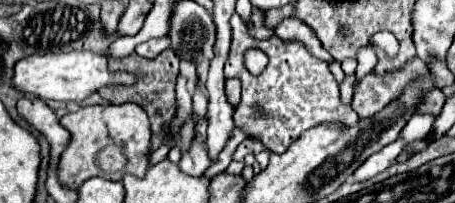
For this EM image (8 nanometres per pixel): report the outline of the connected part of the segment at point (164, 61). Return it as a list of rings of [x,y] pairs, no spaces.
[[[163,50],[159,56],[155,58],[143,58],[143,56],[137,56],[137,54],[131,54],[127,58],[121,58],[121,60],[111,60],[111,70],[117,72],[117,70],[125,70],[129,74],[135,76],[135,84],[131,86],[121,86],[121,84],[113,84],[113,86],[105,86],[99,92],[101,98],[105,98],[107,102],[111,104],[119,104],[119,102],[135,102],[139,104],[143,110],[147,110],[149,114],[149,122],[151,122],[151,150],[149,152],[155,152],[161,144],[169,144],[171,148],[175,144],[179,144],[181,148],[181,154],[185,154],[189,148],[191,148],[191,142],[195,138],[195,122],[193,118],[187,118],[183,122],[183,126],[179,128],[179,136],[175,138],[175,134],[171,130],[165,130],[163,126],[171,126],[171,120],[175,118],[177,114],[177,96],[175,96],[175,84],[177,84],[177,74],[179,74],[179,60],[175,58],[175,54],[171,54],[171,50]]]

